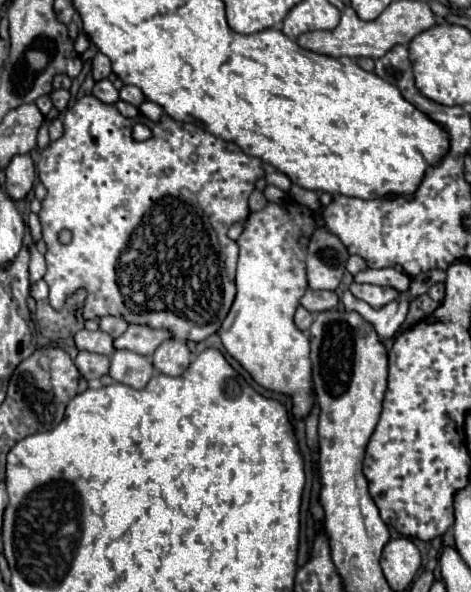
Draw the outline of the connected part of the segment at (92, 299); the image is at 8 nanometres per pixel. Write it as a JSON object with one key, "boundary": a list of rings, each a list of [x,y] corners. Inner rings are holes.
{"boundary":[[[84,96],[66,110],[64,134],[42,150],[37,175],[48,190],[38,218],[42,224],[42,238],[48,248],[48,270],[44,280],[50,286],[48,300],[54,310],[62,310],[62,304],[70,294],[78,288],[86,288],[86,320],[108,314],[122,316],[128,324],[162,328],[184,342],[200,342],[220,328],[236,296],[234,281],[238,244],[226,234],[232,224],[246,220],[250,214],[248,196],[254,190],[254,182],[264,176],[258,158],[244,154],[236,144],[224,142],[196,124],[178,122],[168,114],[162,114],[158,122],[152,122],[142,114],[126,118],[116,110],[116,106],[104,104],[94,96]],[[136,122],[142,122],[152,130],[150,140],[132,140],[130,132]],[[188,190],[198,198],[212,226],[202,212],[198,212]],[[159,200],[166,200],[166,204],[162,204],[162,210],[166,212],[150,212]],[[62,230],[72,232],[70,244],[62,244],[58,240]]]}

